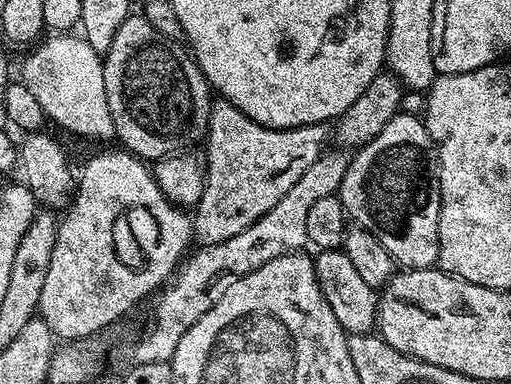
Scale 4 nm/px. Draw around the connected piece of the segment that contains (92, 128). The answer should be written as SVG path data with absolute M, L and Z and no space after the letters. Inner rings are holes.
M73 33L60 34L50 36L51 39L47 40L45 43L40 42L25 59L21 67L21 75L19 75L21 82L31 91L31 94L35 96L35 99L39 101L46 118L52 123L52 121L59 125L61 128L65 129L69 133L73 133L79 137L85 137L87 139L109 139L112 140L115 135L114 131L114 119L111 117L111 109L107 102L107 91L104 86L103 80L103 57L102 54L98 53L89 43L82 37Z

